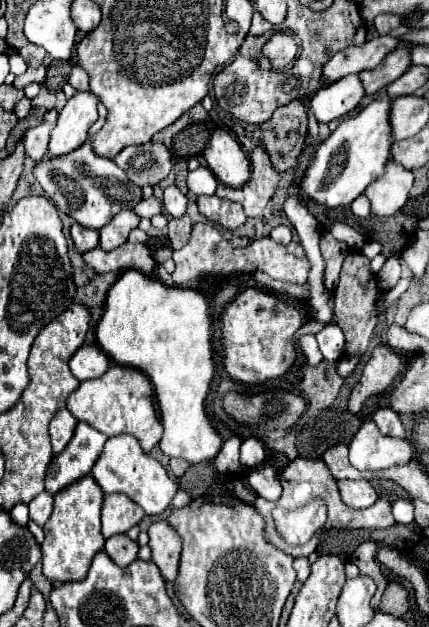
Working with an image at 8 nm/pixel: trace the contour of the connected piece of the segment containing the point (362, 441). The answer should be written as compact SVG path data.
M366 421L350 441L350 463L360 469L388 469L412 459L412 445L406 439L380 435L372 421Z

